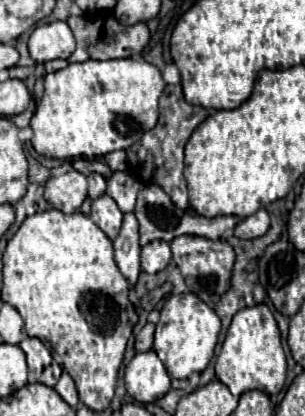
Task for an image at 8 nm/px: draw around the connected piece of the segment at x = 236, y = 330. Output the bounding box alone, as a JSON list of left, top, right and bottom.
[216,305,286,397]

